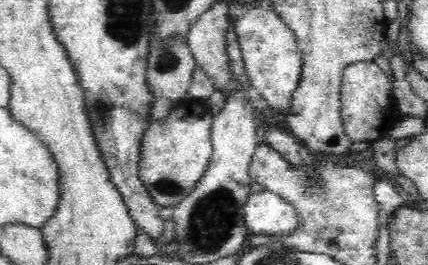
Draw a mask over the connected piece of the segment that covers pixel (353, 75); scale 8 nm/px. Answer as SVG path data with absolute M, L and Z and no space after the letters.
M372 60L358 61L348 65L340 83L341 114L347 134L352 141L360 142L380 137L393 127L394 118L398 115L392 103L392 83L388 82L386 73L375 68Z

